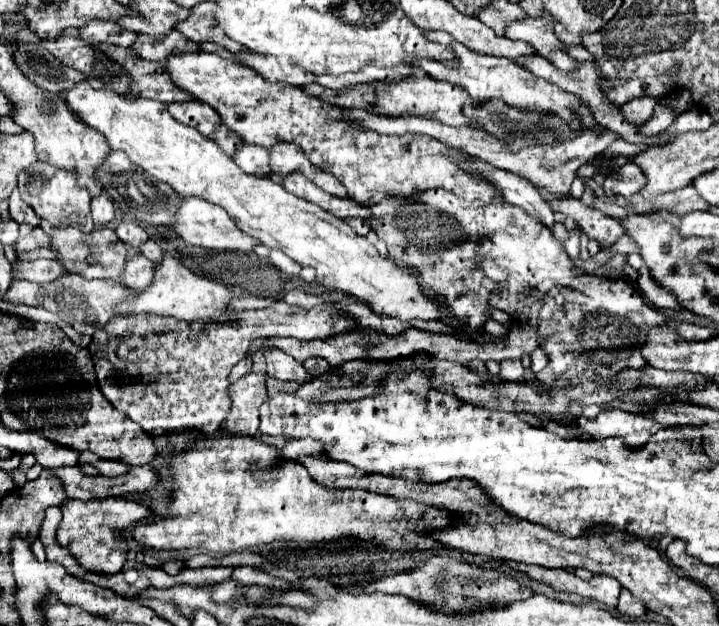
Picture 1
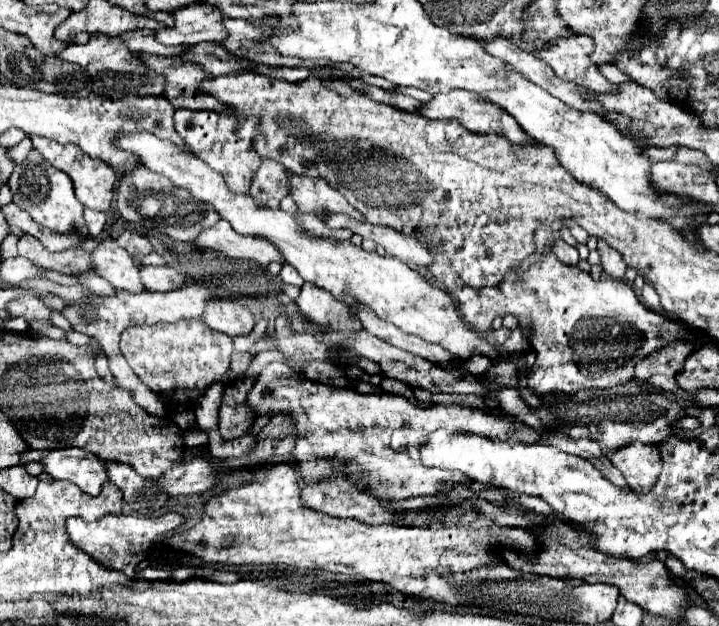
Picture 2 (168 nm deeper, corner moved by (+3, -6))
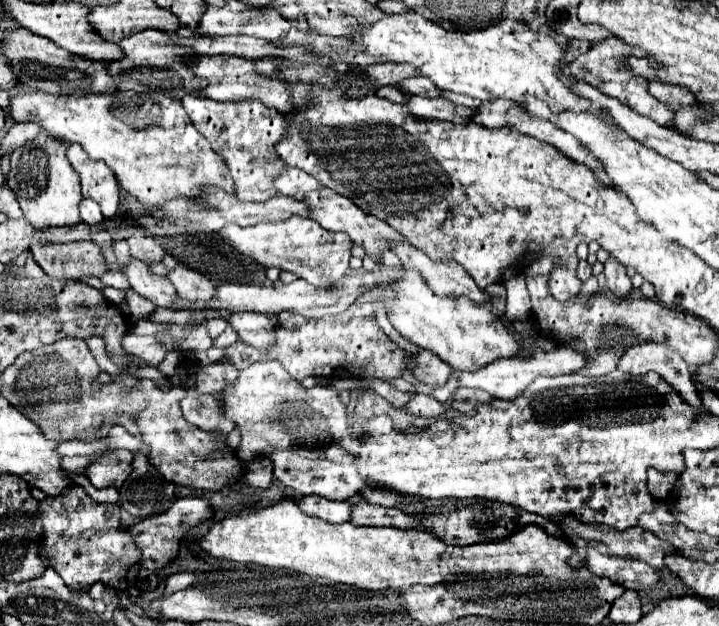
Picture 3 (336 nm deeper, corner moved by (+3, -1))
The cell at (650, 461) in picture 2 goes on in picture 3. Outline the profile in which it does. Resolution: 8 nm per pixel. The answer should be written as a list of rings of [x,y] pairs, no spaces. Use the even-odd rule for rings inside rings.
[[[651,471],[649,479],[647,479],[647,489],[655,499],[663,499],[663,497],[667,497],[667,493],[669,493],[673,483],[675,483],[673,473],[661,475],[661,471]]]

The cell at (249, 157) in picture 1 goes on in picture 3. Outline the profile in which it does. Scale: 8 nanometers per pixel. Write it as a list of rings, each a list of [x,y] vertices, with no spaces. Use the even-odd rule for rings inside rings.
[[[289,165],[281,171],[281,175],[277,175],[277,179],[273,179],[273,185],[277,187],[279,195],[289,195],[289,197],[295,197],[297,193],[309,193],[313,189],[323,187],[317,179],[309,177],[305,171],[297,167],[289,167]]]

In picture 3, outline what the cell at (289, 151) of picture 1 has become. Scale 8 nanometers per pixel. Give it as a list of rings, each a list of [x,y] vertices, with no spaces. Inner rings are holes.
[[[321,187],[321,189],[317,189],[317,191],[311,191],[309,195],[305,195],[303,203],[309,207],[309,217],[311,217],[313,221],[317,221],[323,229],[349,233],[349,237],[351,237],[355,243],[363,245],[365,251],[367,251],[367,255],[369,255],[369,257],[375,257],[377,261],[379,261],[381,249],[387,249],[387,241],[391,241],[391,239],[401,239],[401,235],[399,235],[393,227],[389,227],[385,221],[381,221],[381,219],[377,219],[377,217],[373,217],[373,215],[363,213],[351,199],[345,199],[345,197],[337,195],[335,191],[329,191],[329,187]]]

